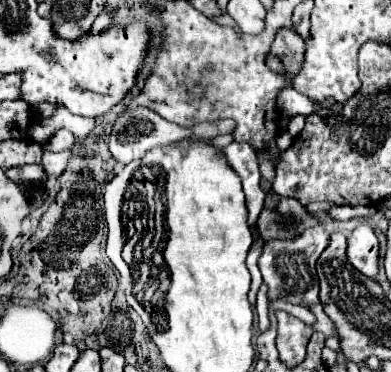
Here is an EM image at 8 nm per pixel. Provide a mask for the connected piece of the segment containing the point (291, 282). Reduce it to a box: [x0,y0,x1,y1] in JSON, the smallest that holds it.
[258,226,334,336]

